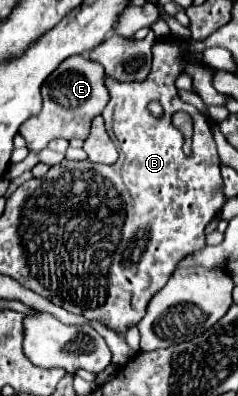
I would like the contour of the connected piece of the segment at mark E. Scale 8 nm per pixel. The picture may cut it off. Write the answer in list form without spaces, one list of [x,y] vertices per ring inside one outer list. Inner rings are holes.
[[[68,57],[56,71],[48,75],[42,87],[42,111],[20,125],[20,135],[32,153],[40,153],[52,139],[86,139],[92,119],[100,115],[108,103],[108,89],[104,83],[104,69],[88,57]]]

